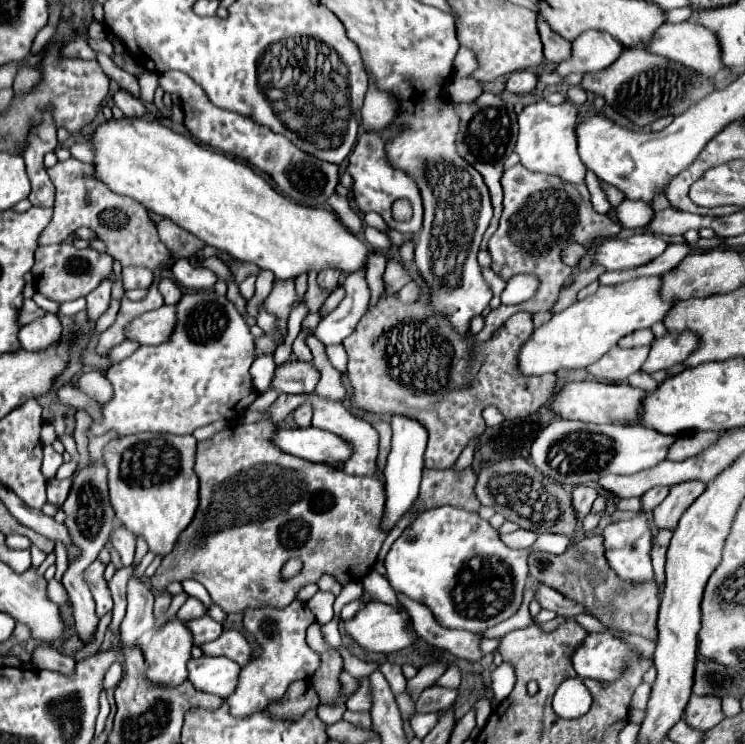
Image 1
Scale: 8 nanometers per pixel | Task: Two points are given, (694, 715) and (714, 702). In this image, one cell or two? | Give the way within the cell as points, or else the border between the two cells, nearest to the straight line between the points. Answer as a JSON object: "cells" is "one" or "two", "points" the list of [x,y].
{"cells":"one","points":[[700,704]]}

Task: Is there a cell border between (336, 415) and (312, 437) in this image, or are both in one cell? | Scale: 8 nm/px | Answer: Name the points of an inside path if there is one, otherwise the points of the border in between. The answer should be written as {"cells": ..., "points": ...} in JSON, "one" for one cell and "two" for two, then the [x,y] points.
{"cells":"two","points":[[312,425],[315,428],[332,432],[339,436],[340,439],[343,439],[344,443],[351,447],[351,456]]}

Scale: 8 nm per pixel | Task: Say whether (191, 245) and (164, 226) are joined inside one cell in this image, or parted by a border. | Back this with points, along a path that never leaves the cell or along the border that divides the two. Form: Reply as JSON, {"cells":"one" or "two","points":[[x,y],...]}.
{"cells":"one","points":[[176,243]]}

